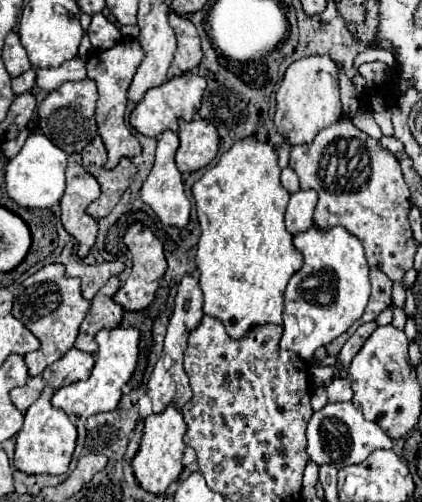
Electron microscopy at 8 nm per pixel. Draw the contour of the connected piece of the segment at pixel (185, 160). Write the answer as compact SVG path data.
M207 119L179 121L179 139L177 167L181 173L197 171L209 165L219 151L217 129Z

